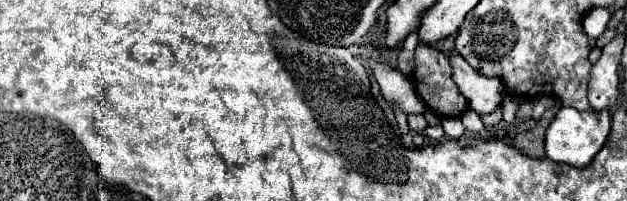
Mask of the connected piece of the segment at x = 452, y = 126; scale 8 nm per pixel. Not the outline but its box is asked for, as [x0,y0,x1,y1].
[441,118,465,138]

